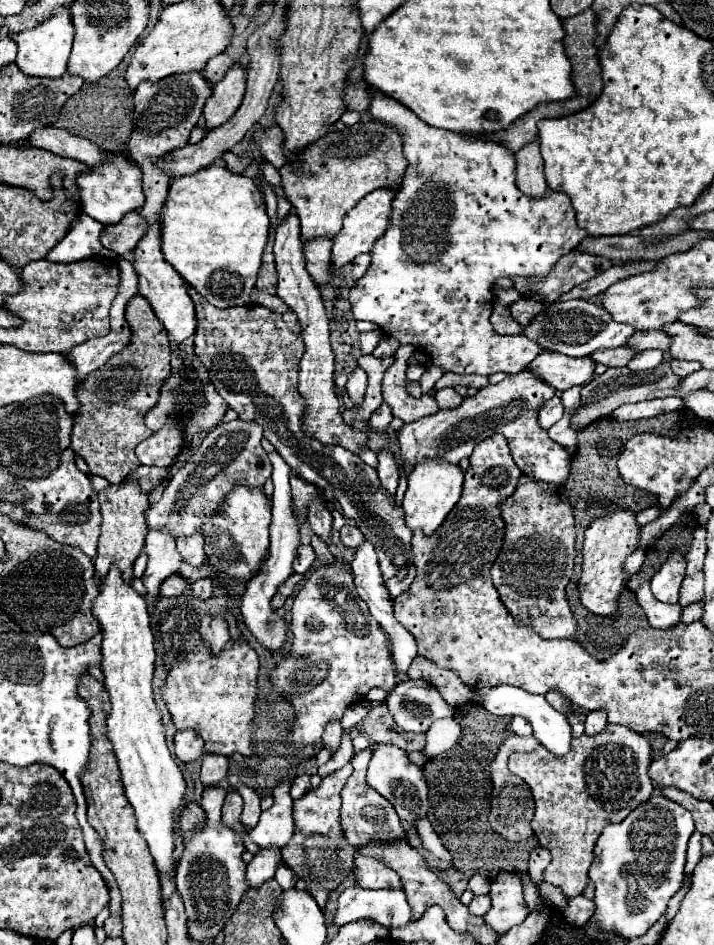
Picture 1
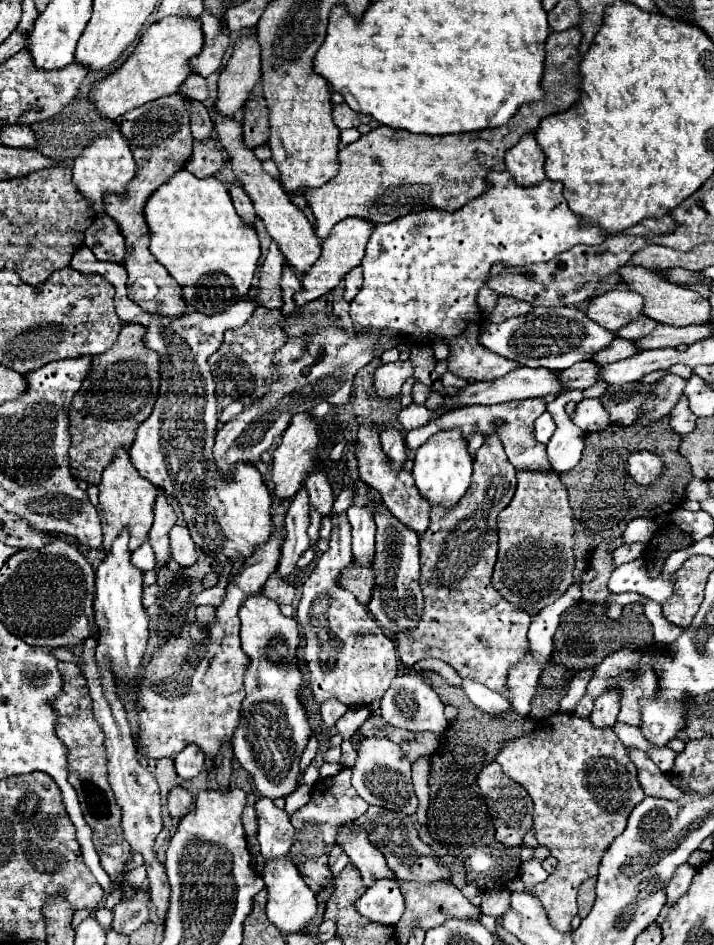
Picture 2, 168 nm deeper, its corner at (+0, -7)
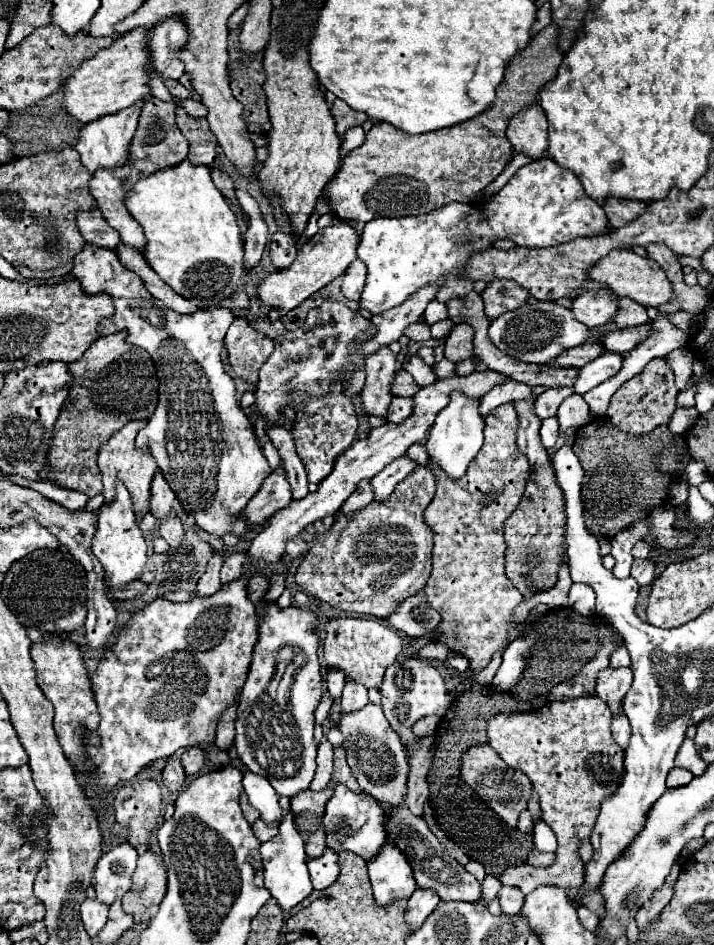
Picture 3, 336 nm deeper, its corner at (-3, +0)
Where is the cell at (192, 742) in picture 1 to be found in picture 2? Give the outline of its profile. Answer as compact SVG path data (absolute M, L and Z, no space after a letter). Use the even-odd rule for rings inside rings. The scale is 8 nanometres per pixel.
M188 744L188 748L184 748L182 752L176 754L174 762L176 762L178 776L184 780L190 780L204 766L204 752L200 752L200 748L196 748L196 744Z

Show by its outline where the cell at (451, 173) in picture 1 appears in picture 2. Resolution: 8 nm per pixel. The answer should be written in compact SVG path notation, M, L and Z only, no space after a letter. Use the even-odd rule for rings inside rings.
M488 172L486 176L486 192L468 202L458 210L438 210L424 208L420 212L412 212L408 216L400 216L388 224L378 224L368 240L366 256L362 260L364 270L364 286L350 302L350 316L354 324L362 328L376 330L394 330L402 338L408 338L414 344L430 344L442 340L450 348L448 356L448 372L460 376L464 380L488 382L500 376L506 376L512 368L518 368L514 360L504 360L504 356L496 356L496 352L488 352L476 336L480 332L482 310L476 304L476 296L490 276L490 268L494 264L504 264L506 268L550 262L560 252L570 250L576 244L596 246L604 242L604 234L598 228L586 228L580 224L580 218L568 208L560 182L544 180L534 188L520 188L514 184L508 172Z

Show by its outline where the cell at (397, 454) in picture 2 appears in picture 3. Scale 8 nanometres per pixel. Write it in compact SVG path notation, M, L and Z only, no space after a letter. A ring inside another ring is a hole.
M395 397L387 409L387 421L389 423L401 423L411 415L413 399L411 397Z

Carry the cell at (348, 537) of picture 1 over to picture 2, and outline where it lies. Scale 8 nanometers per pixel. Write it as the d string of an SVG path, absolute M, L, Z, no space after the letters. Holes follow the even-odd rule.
M344 512L338 516L332 516L332 524L334 524L334 528L332 528L332 536L330 536L330 548L328 548L328 552L324 552L320 556L318 566L302 584L302 598L300 598L300 604L296 610L296 618L298 618L298 624L302 626L302 634L304 634L304 664L306 664L310 682L312 682L314 700L318 704L322 704L324 700L336 698L342 704L346 704L348 708L368 706L372 700L384 696L384 692L390 688L392 680L398 674L396 644L390 636L386 636L382 632L380 624L376 624L376 620L372 620L372 614L366 610L368 606L356 602L356 596L352 596L348 590L340 588L340 572L344 572L344 568L348 568L352 564L350 524L348 524L348 518Z

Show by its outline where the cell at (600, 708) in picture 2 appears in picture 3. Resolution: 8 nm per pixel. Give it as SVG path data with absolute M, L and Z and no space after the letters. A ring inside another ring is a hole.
M607 667L597 673L595 693L607 701L621 701L633 683L633 673L629 667Z

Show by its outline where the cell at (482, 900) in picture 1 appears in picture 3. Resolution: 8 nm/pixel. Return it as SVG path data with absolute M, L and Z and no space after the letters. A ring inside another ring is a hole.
M501 887L499 891L499 901L501 901L501 909L503 913L519 913L521 911L521 889L515 887Z

